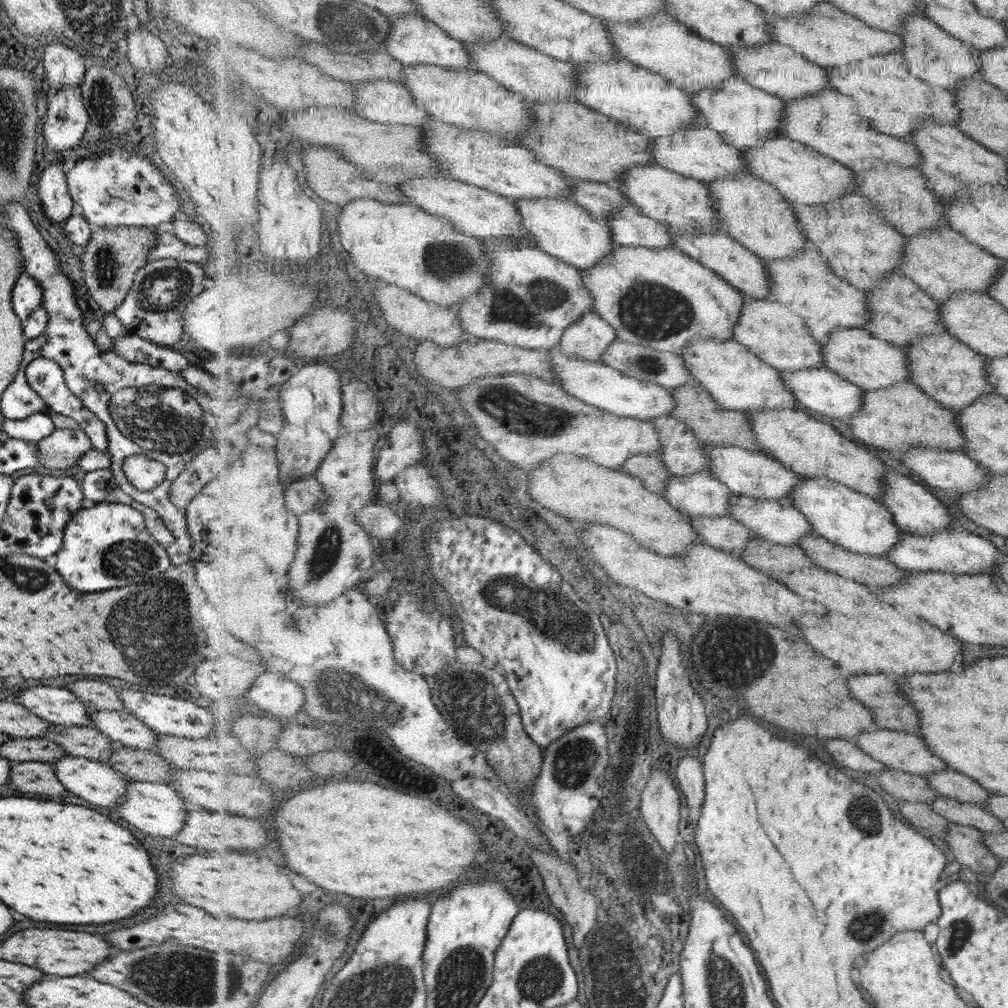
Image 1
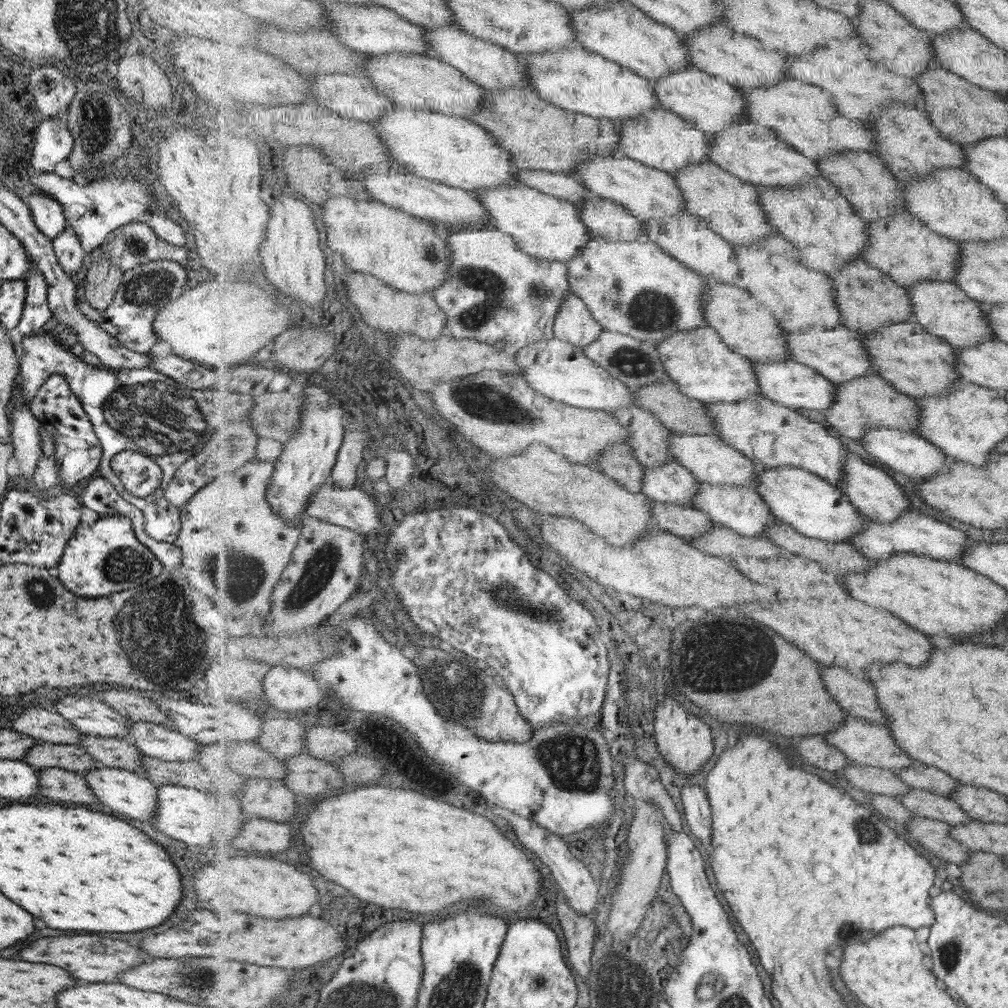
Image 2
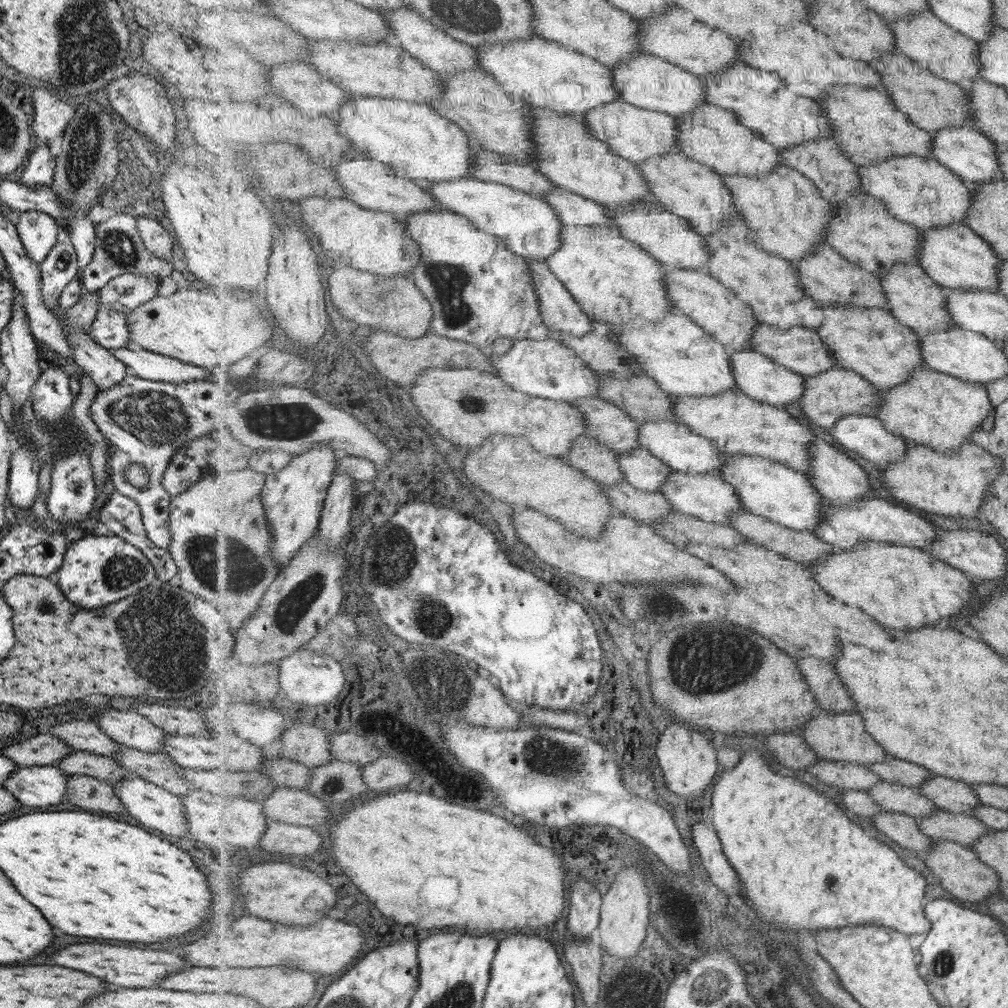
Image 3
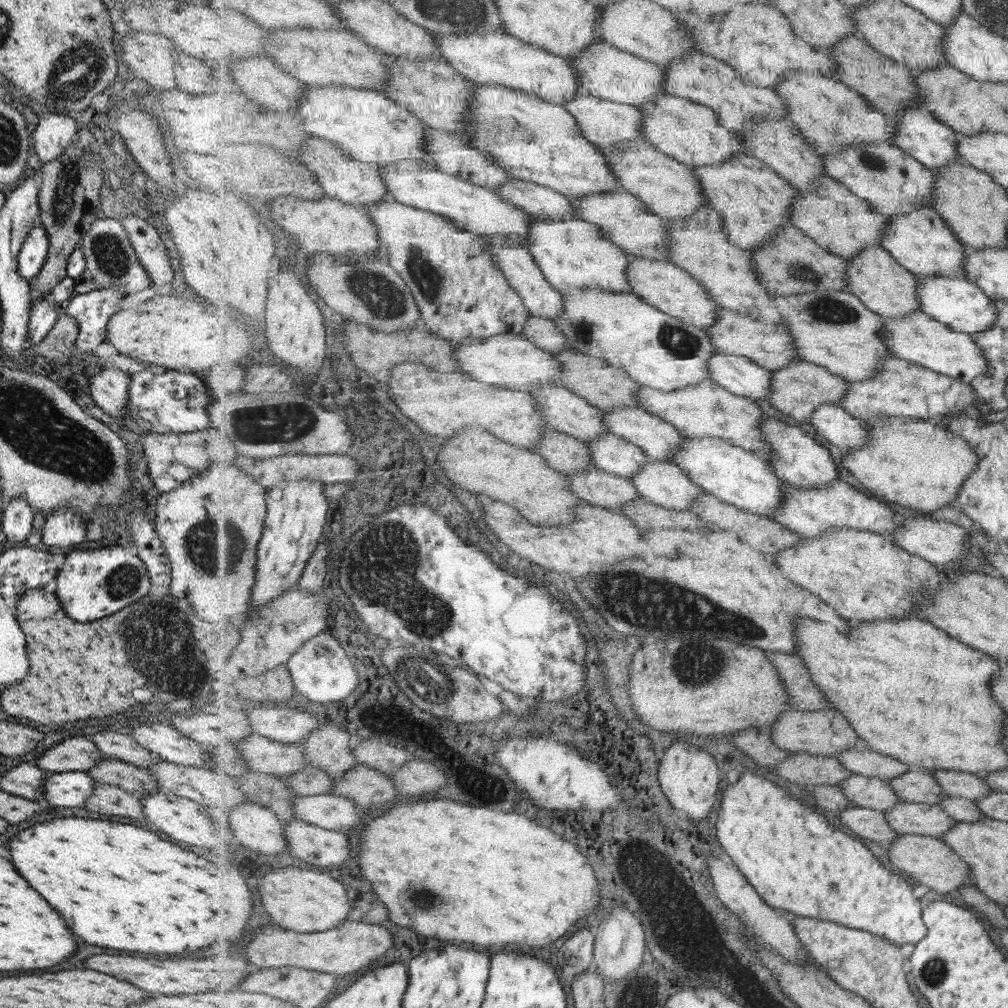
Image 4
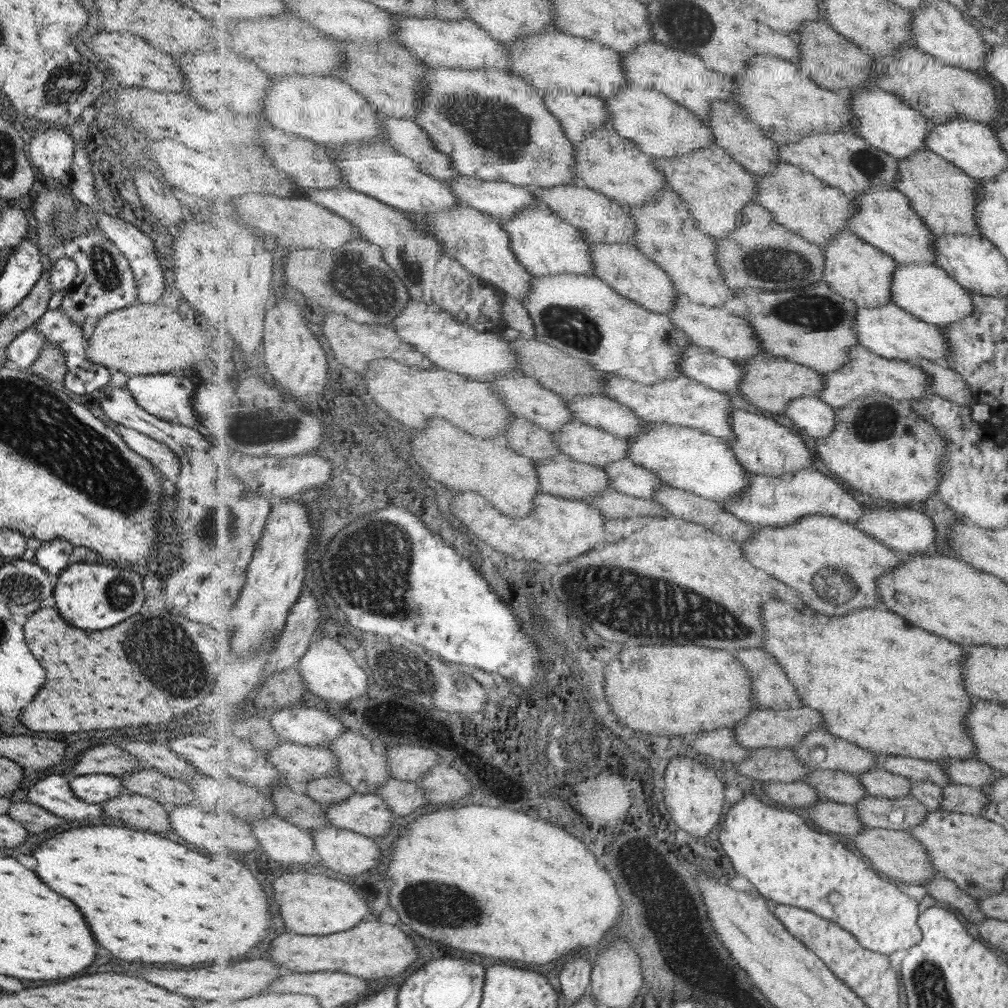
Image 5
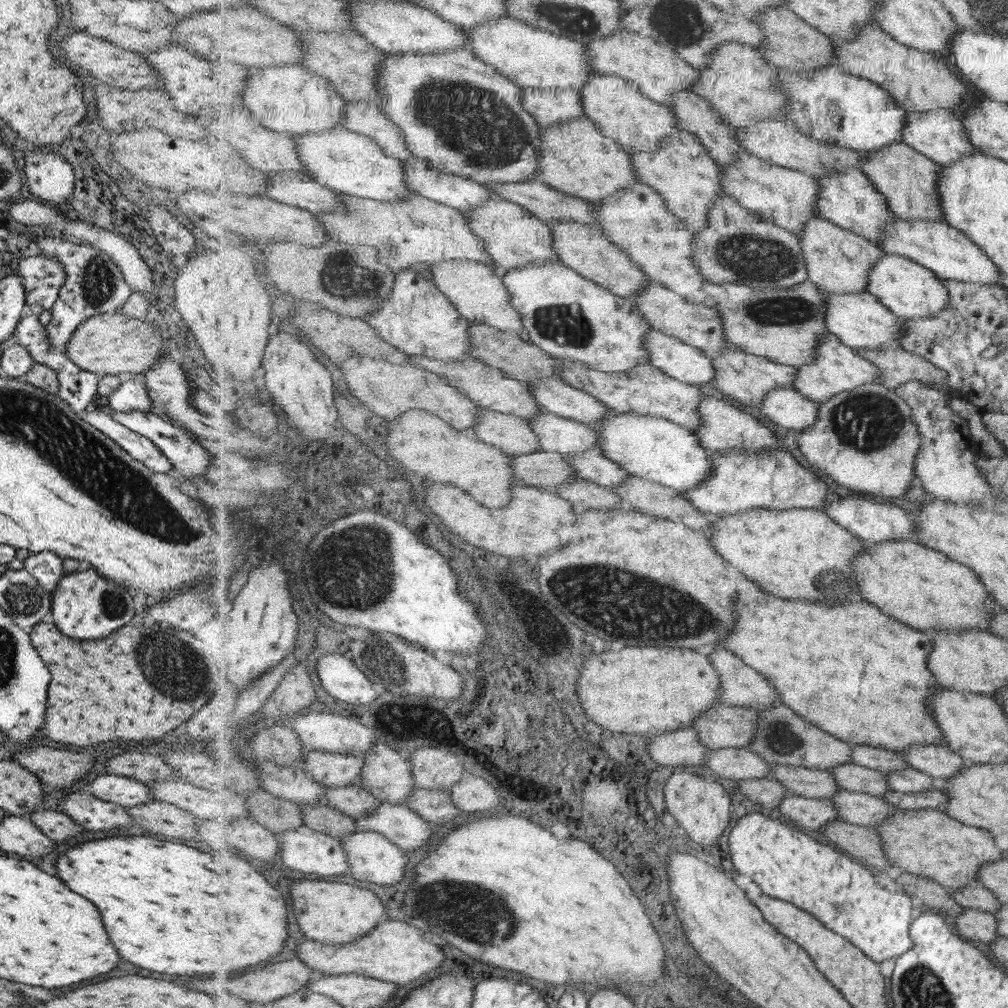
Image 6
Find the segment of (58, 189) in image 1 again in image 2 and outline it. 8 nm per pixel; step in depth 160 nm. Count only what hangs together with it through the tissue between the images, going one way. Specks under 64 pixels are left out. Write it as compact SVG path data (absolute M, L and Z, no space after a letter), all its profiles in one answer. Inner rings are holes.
M32 191L27 196L26 204L35 226L49 240L52 240L63 229L67 228L61 205L49 195Z

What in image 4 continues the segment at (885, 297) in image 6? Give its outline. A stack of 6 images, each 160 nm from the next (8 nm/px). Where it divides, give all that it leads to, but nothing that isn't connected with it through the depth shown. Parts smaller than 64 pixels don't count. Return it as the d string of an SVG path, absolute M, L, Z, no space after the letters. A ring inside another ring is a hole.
M936 277L921 279L918 293L920 296L921 310L932 316L935 320L948 324L957 332L975 335L993 328L998 321L998 306L996 300L991 298L975 283L965 277Z

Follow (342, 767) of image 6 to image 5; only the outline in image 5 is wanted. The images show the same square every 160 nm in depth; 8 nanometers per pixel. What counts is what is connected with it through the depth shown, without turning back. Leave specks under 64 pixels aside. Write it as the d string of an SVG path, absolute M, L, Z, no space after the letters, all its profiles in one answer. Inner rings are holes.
M281 740L267 755L269 762L284 774L286 782L304 794L312 780L336 775L338 770L338 758L327 746Z

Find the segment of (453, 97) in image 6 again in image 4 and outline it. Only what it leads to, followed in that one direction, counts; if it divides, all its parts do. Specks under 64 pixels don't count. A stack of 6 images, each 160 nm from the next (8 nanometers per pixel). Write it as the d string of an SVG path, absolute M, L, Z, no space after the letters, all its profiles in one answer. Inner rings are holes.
M475 82L476 92L474 92L474 98L472 99L472 110L470 110L470 116L468 116L468 122L474 125L472 133L470 135L471 142L469 146L473 150L479 150L485 152L487 155L491 155L494 161L497 161L504 169L507 169L511 174L512 178L521 179L524 181L533 181L541 186L548 186L553 190L557 190L561 194L566 194L568 197L581 197L587 196L588 194L595 194L597 192L611 192L620 190L620 182L618 176L613 172L610 160L604 154L605 151L594 143L589 142L588 138L584 137L582 128L580 127L579 121L574 114L569 112L569 109L564 105L554 105L542 100L537 97L536 94L527 93L524 90L517 91L515 89L508 88L507 86L499 86L497 84L480 84Z

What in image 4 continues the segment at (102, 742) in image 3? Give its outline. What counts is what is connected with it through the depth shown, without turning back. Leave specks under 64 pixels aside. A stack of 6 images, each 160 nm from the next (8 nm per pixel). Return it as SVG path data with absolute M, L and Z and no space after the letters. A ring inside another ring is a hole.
M105 730L91 734L87 738L106 758L117 759L142 768L147 768L154 759L158 759L147 748L139 746L129 735Z

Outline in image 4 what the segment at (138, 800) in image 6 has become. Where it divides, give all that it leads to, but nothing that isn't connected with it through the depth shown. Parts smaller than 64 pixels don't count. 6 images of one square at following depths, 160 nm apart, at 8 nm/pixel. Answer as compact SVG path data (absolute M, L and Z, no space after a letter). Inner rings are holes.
M83 771L47 772L42 780L42 798L50 808L81 808L95 784Z

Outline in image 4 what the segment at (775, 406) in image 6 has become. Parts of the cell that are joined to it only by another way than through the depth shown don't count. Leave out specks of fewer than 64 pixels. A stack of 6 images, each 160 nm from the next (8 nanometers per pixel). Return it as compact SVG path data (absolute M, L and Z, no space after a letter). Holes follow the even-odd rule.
M824 404L813 415L811 425L817 434L841 449L858 448L870 442L866 421L855 418L841 405Z

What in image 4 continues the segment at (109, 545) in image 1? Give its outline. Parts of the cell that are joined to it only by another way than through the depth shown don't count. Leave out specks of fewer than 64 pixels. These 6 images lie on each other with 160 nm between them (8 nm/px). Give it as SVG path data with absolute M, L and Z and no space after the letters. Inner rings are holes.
M121 546L69 551L62 568L54 577L54 594L65 614L75 622L93 622L121 610L123 606L131 605L131 602L148 593L150 583L141 559L129 548Z

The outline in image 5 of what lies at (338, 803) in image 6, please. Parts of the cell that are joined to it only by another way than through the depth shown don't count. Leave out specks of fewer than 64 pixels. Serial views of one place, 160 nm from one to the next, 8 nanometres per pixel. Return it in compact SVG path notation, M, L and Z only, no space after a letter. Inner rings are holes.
M330 775L312 780L306 794L315 801L327 805L343 802L355 793L354 788L338 775Z

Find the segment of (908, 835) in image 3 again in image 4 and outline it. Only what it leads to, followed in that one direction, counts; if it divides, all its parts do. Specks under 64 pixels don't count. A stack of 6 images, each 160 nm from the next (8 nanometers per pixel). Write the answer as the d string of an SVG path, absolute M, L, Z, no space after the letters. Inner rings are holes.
M853 806L839 813L839 820L860 837L889 846L898 839L898 833L888 821L886 811Z

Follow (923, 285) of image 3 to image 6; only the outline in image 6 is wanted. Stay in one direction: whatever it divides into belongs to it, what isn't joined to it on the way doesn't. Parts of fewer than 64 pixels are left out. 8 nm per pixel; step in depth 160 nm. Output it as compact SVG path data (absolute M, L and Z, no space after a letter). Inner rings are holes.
M819 216L812 218L802 234L801 250L809 267L809 280L818 284L821 291L839 294L865 293L869 286L869 273L876 262L886 256L881 246L851 230Z

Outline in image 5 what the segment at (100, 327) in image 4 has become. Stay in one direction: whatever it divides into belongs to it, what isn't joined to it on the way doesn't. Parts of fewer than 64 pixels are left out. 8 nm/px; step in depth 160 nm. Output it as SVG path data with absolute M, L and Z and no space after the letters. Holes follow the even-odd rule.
M59 308L46 309L46 311L34 322L34 329L37 329L45 341L49 341L57 345L64 354L66 362L66 374L64 382L60 383L60 387L65 387L69 392L75 395L91 394L93 390L103 388L109 382L111 371L104 366L88 361L86 357L86 339L83 337L83 328L81 325L72 323L72 320Z

